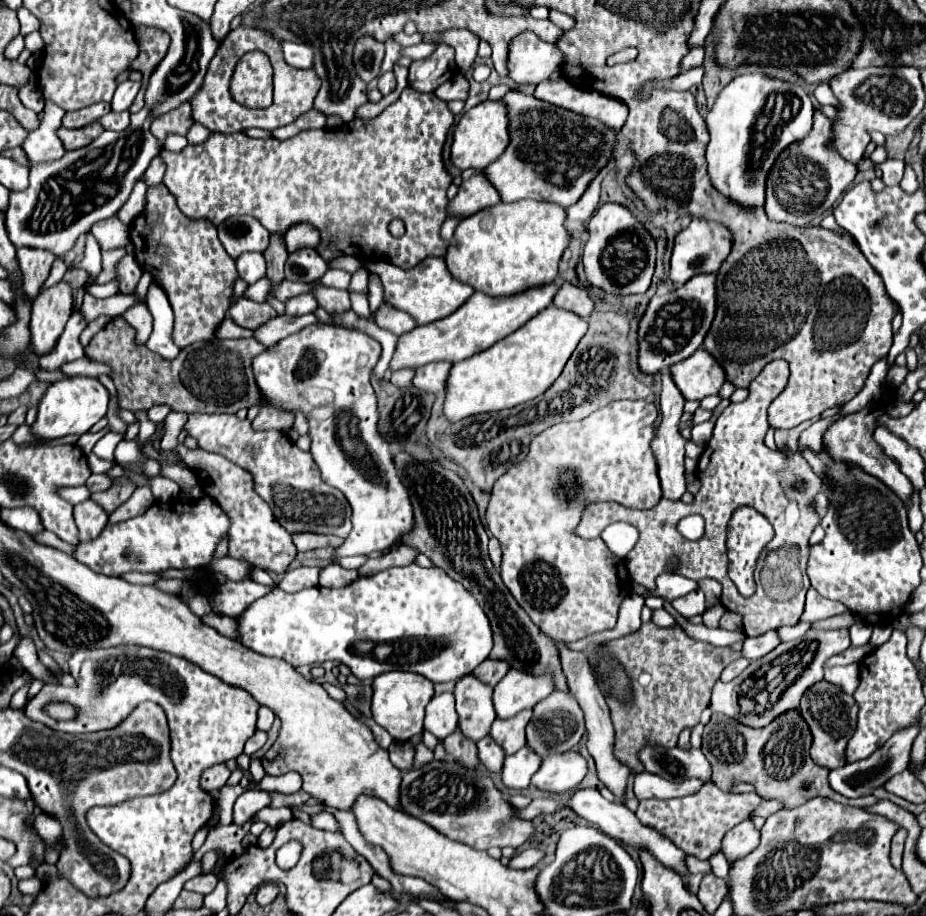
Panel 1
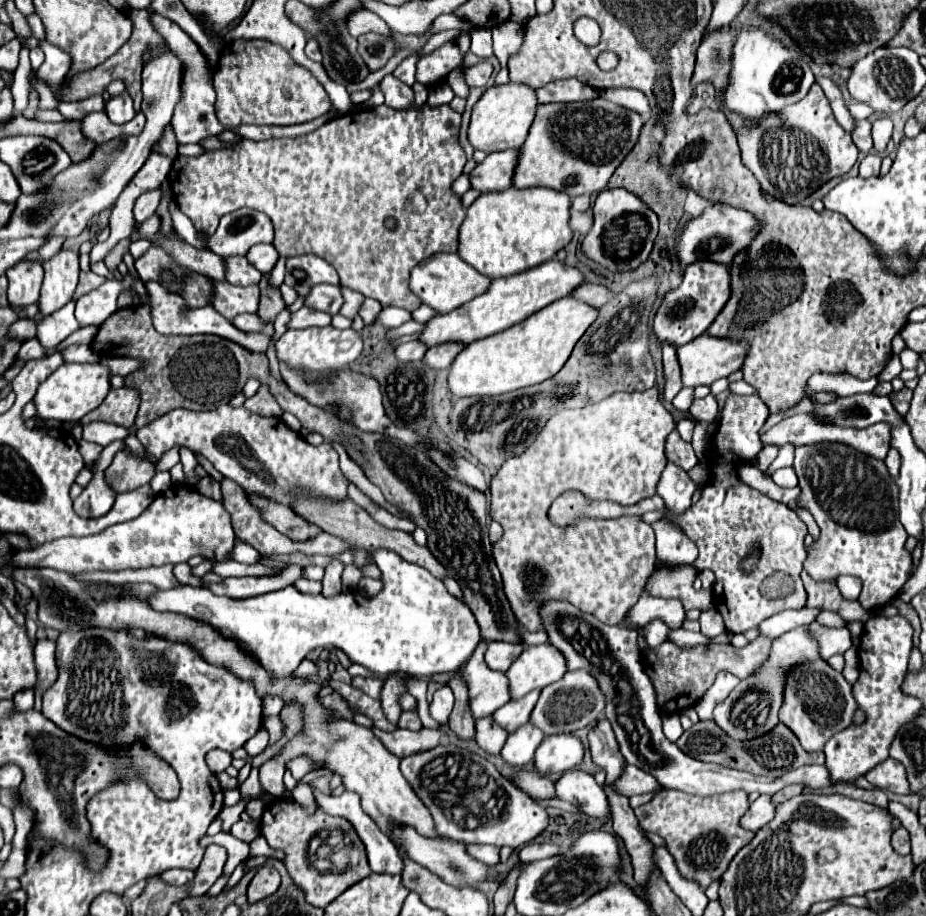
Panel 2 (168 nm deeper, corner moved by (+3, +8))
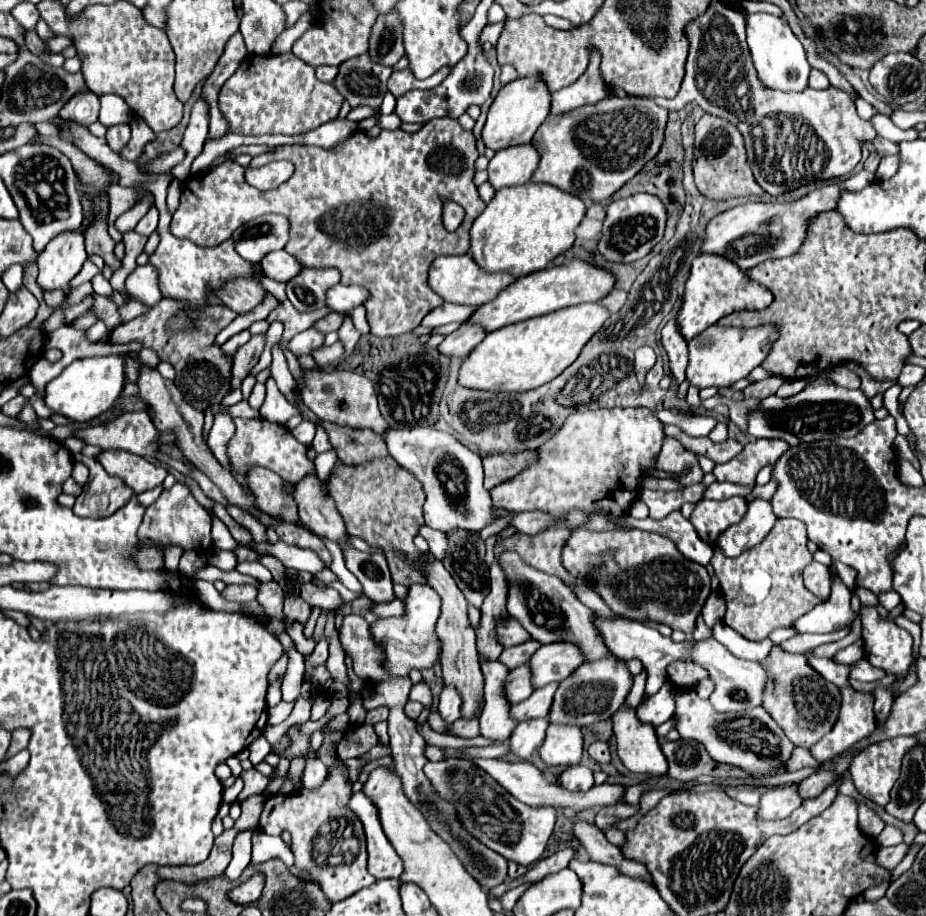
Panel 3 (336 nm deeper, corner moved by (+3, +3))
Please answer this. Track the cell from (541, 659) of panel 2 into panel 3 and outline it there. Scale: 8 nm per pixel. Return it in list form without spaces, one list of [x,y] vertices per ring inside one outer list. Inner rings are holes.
[[[554,642],[540,646],[532,660],[532,682],[536,688],[542,688],[550,682],[562,682],[584,662],[582,650],[574,642]]]

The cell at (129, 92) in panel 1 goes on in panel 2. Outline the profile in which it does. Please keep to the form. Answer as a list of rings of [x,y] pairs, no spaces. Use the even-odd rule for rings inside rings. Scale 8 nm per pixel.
[[[128,91],[120,93],[120,95],[112,95],[106,103],[106,115],[110,117],[112,123],[126,123],[134,117],[134,109],[132,109],[132,97]]]

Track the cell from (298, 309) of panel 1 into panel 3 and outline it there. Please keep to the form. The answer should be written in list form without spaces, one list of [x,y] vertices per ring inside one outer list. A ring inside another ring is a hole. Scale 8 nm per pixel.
[[[338,284],[338,286],[334,286],[334,288],[328,290],[326,302],[328,302],[328,306],[334,312],[344,314],[344,312],[348,312],[348,310],[364,304],[368,296],[370,296],[368,290],[362,288],[362,286],[344,286],[344,284]]]

